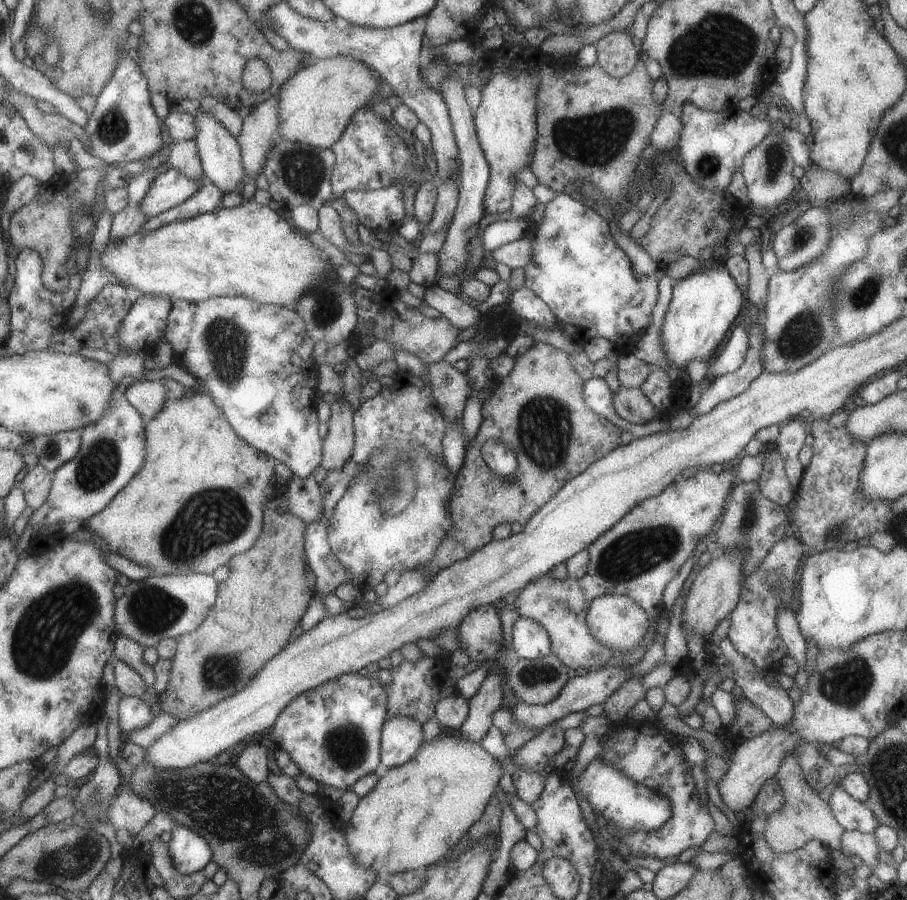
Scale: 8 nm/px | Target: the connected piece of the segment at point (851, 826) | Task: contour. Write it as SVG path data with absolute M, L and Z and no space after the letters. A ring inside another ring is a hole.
M838 781L827 803L832 809L834 818L846 831L872 833L880 824L869 806L853 799Z

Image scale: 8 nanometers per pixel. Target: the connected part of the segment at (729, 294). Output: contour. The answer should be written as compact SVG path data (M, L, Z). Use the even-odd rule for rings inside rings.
M725 264L715 269L697 271L678 280L673 288L673 297L668 305L660 335L662 348L671 366L687 372L688 364L696 358L708 362L718 351L718 346L726 338L734 320L738 318L744 296L744 291L730 277Z

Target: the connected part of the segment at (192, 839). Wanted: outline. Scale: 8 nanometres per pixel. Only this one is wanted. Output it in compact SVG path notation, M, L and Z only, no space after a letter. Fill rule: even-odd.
M186 827L171 831L171 840L167 847L172 864L180 874L186 876L203 870L212 858L211 848L204 838Z

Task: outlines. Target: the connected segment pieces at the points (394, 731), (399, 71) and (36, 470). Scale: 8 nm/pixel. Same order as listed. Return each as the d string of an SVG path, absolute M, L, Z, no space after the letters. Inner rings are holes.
M404 715L388 718L381 732L381 762L393 769L417 758L425 740L422 724Z
M280 1L263 12L265 28L286 39L294 51L302 51L317 59L329 59L336 55L347 55L357 61L362 61L378 72L395 90L396 96L408 105L424 122L431 132L431 146L437 164L437 178L440 181L458 179L461 173L459 148L453 131L453 124L442 94L432 90L419 73L420 50L423 47L427 16L422 15L410 22L391 29L374 29L350 25L335 17L330 22L323 23L311 16L301 14L286 1Z
M38 464L27 468L20 480L27 506L34 510L40 508L48 498L53 482L53 473Z

